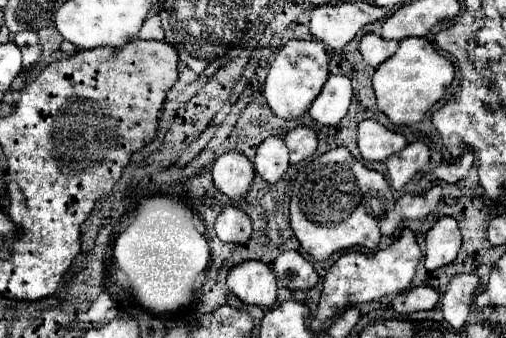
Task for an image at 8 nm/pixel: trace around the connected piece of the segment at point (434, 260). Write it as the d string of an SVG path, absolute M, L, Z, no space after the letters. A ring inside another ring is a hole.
M441 217L425 235L425 269L435 271L457 259L461 249L461 233L453 217Z

